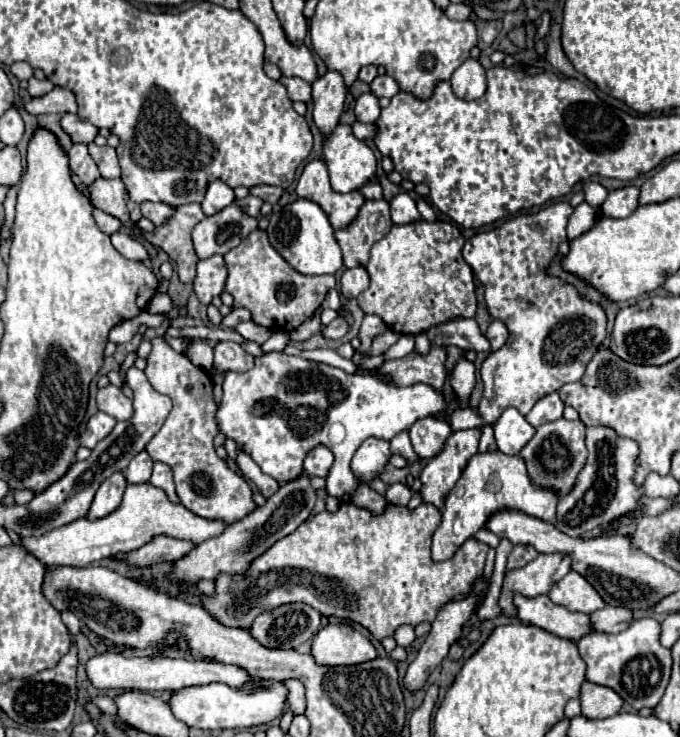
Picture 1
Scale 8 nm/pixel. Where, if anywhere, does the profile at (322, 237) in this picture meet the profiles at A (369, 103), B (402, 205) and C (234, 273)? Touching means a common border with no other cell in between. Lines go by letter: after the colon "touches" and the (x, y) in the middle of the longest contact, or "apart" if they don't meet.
A: apart
B: apart
C: touches (288, 263)

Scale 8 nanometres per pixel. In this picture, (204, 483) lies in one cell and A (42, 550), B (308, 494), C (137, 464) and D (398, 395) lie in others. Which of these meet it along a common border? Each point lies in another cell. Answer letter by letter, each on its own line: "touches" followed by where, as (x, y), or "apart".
A: touches (201, 515)
B: touches (243, 516)
C: touches (149, 456)
D: touches (215, 419)

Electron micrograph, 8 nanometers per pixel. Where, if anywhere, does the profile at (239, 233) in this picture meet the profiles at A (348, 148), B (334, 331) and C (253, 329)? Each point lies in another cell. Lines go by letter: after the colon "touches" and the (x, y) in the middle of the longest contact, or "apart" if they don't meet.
A: apart
B: apart
C: apart

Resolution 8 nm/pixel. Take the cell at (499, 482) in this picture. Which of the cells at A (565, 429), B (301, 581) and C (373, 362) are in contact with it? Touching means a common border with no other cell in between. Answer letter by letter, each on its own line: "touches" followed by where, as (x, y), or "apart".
A: touches (531, 480)
B: touches (431, 544)
C: apart

